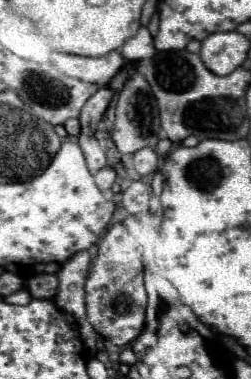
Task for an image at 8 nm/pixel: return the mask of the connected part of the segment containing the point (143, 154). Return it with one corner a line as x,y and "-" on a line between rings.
141,149
133,155
133,163
135,163
135,169
141,177
147,177
151,173
155,173
157,169
157,163
159,163
159,157
153,149

